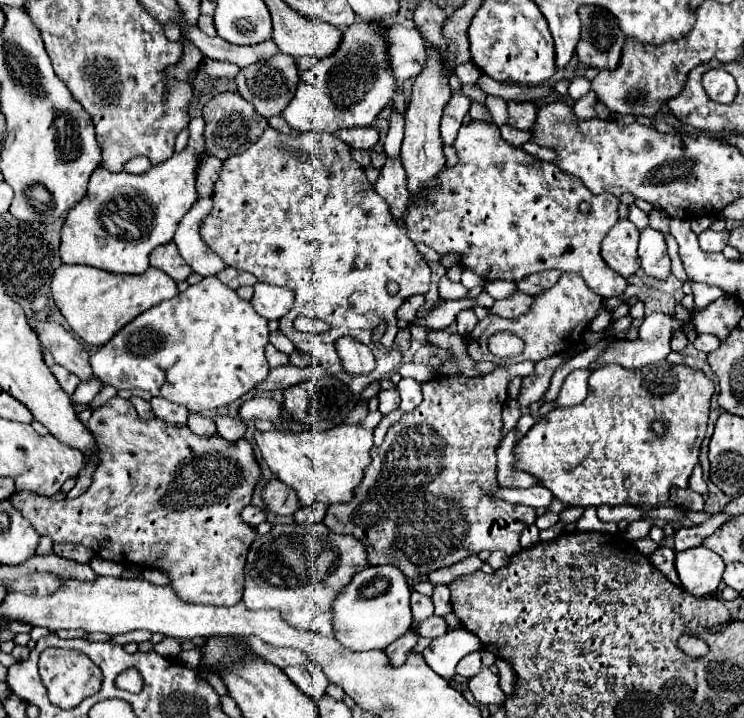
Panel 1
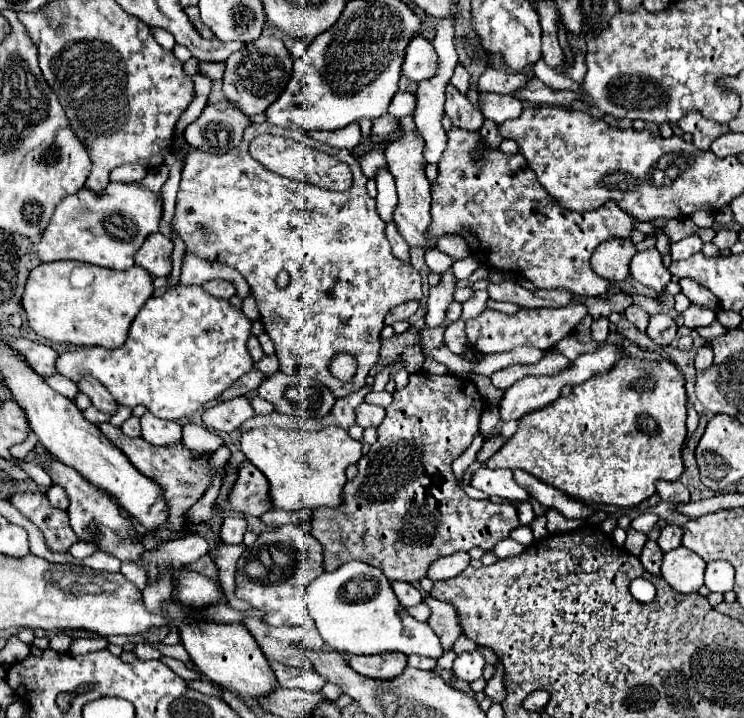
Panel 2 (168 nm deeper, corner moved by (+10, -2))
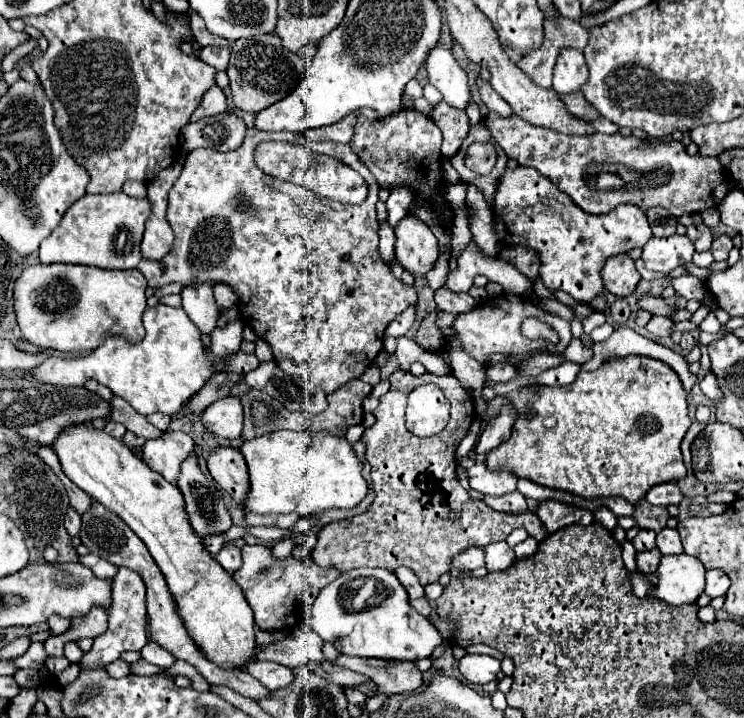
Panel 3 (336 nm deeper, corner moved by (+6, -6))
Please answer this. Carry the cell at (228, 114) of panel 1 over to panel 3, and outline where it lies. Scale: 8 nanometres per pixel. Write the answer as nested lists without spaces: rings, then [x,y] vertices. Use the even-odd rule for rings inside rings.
[[[232,112],[208,116],[182,128],[182,150],[192,152],[196,148],[212,148],[220,152],[230,152],[242,144],[244,130],[244,120]]]

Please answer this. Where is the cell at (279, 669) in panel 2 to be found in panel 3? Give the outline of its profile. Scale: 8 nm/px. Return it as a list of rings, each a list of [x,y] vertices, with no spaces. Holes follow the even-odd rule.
[[[266,660],[250,662],[248,672],[270,690],[280,690],[294,682],[294,672],[282,664],[276,664],[276,662],[266,662]]]

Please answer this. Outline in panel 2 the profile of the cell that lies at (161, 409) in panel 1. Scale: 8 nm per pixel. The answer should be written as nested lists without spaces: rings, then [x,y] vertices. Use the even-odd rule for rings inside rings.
[[[146,412],[142,418],[142,438],[152,446],[168,446],[182,440],[182,428],[178,422],[156,418]]]

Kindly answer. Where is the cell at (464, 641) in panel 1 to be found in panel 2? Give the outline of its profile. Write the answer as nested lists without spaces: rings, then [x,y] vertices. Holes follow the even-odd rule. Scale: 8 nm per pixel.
[[[346,562],[338,570],[334,570],[330,574],[324,572],[322,576],[318,576],[308,586],[308,610],[310,610],[310,616],[316,622],[316,630],[320,632],[322,640],[330,646],[330,650],[336,650],[336,652],[342,652],[342,654],[402,652],[402,654],[408,654],[408,656],[418,654],[418,656],[432,656],[432,658],[440,658],[444,654],[442,648],[440,648],[440,640],[434,634],[434,630],[426,622],[414,620],[406,612],[406,608],[402,608],[402,604],[398,604],[398,598],[394,596],[394,590],[392,590],[390,582],[386,580],[386,576],[382,574],[382,570],[374,568],[370,564],[364,564],[364,562]]]

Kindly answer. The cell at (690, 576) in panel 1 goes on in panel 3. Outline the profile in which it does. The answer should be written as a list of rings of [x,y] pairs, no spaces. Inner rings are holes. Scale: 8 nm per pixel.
[[[630,540],[622,542],[622,558],[626,568],[630,570],[630,578],[634,580],[634,594],[644,598],[644,596],[658,596],[660,600],[666,600],[668,604],[674,606],[682,606],[682,604],[690,604],[696,602],[698,596],[704,592],[704,584],[706,584],[706,568],[700,564],[698,558],[690,556],[690,554],[676,554],[676,556],[662,556],[658,572],[654,576],[646,576],[642,572],[638,572],[636,568],[636,550],[632,546]]]

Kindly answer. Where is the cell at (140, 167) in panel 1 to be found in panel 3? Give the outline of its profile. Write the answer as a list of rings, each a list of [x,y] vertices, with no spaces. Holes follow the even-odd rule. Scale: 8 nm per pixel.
[[[128,180],[122,186],[122,192],[128,196],[134,196],[134,198],[146,198],[146,184],[138,182],[138,180]]]

